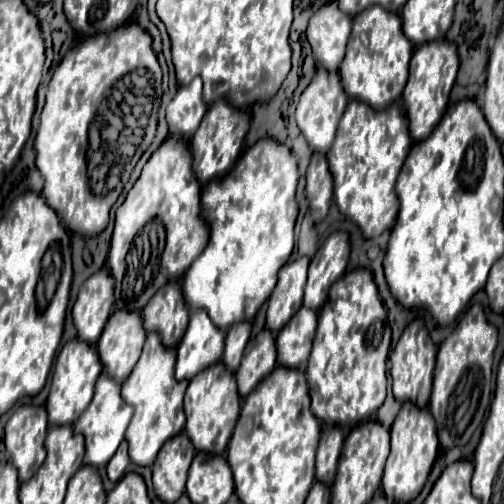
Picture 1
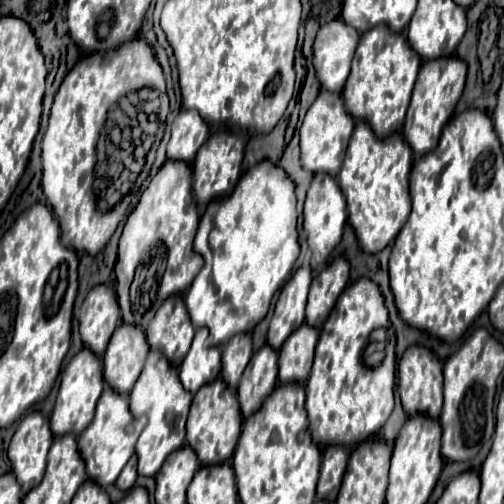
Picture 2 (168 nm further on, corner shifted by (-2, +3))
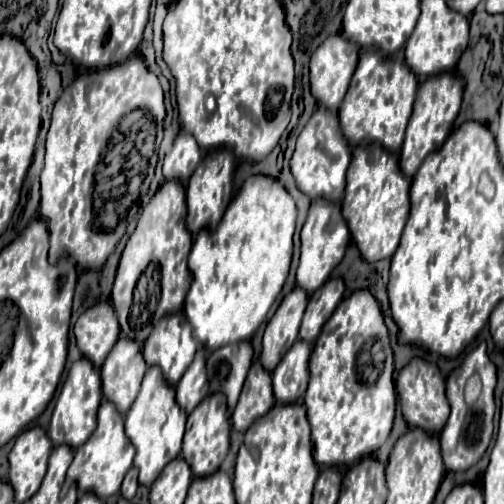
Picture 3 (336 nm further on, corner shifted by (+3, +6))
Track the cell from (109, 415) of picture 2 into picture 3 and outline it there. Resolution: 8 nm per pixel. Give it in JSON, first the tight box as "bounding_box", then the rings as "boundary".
{"bounding_box":[66,398,134,500],"boundary":[[[104,398],[100,404],[100,410],[98,410],[96,430],[92,432],[92,436],[88,438],[86,444],[82,444],[80,448],[74,450],[74,460],[68,468],[66,486],[74,484],[78,488],[78,494],[92,492],[100,500],[106,500],[108,496],[114,496],[120,492],[122,480],[124,480],[126,472],[132,468],[132,460],[134,460],[134,446],[128,440],[128,436],[124,434],[124,418]]]}

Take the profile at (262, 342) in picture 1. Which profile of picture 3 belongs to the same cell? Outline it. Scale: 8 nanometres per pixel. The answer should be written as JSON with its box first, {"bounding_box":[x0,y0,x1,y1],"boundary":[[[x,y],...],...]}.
{"bounding_box":[232,362,274,434],"boundary":[[[254,362],[248,372],[238,406],[232,414],[234,428],[244,434],[254,424],[254,420],[262,418],[272,406],[274,406],[272,376],[262,368],[260,362]]]}

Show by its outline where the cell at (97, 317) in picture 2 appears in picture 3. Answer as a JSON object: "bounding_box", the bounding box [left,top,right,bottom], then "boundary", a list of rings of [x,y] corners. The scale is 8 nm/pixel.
{"bounding_box":[74,302,120,368],"boundary":[[[106,302],[92,306],[78,318],[74,326],[74,334],[78,340],[80,352],[96,368],[100,368],[104,364],[104,358],[108,356],[108,352],[112,350],[112,346],[120,336],[120,326],[118,326],[114,308]]]}

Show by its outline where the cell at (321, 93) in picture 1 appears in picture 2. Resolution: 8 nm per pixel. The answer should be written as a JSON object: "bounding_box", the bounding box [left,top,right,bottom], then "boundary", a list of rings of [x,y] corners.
{"bounding_box":[301,89,355,175],"boundary":[[[321,89],[317,99],[307,109],[307,115],[301,125],[301,165],[311,173],[325,171],[329,175],[337,175],[353,127],[355,121],[353,117],[349,117],[345,103],[341,101],[341,93],[325,93],[325,89]]]}

